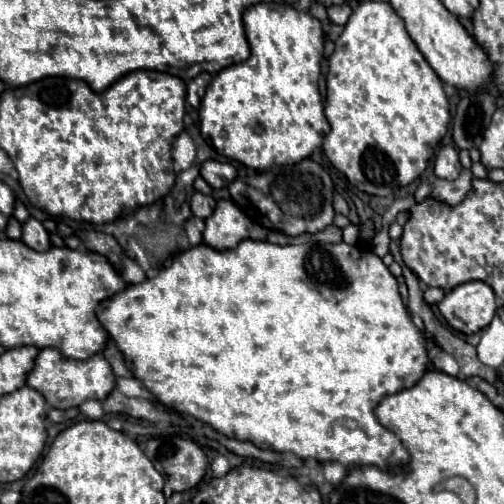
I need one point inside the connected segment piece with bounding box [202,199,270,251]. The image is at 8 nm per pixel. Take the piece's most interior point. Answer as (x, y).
(227, 226)

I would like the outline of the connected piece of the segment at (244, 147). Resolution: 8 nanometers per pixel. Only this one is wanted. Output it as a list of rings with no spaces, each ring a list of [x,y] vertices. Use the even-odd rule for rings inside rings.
[[[256,3],[244,11],[242,19],[250,43],[250,57],[222,69],[208,85],[200,105],[200,133],[220,155],[240,161],[250,169],[266,171],[276,165],[294,165],[310,157],[312,151],[322,145],[326,131],[330,131],[318,91],[320,59],[324,51],[322,23],[310,13],[296,11],[284,3]]]

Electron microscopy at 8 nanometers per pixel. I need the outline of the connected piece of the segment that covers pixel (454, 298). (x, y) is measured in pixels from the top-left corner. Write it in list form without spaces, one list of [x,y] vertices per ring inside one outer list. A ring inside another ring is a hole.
[[[468,281],[448,291],[438,303],[438,309],[454,329],[472,335],[492,321],[496,295],[484,281]]]

